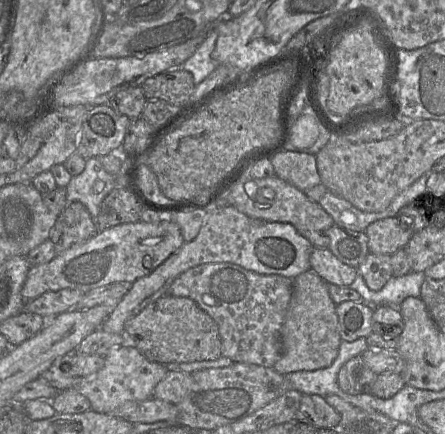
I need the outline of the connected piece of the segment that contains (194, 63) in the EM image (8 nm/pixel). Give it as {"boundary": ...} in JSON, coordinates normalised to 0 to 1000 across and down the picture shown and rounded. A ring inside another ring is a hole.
{"boundary":[[[476,55],[467,62],[463,90],[409,150],[409,159],[434,173],[438,198],[452,191],[488,154],[483,141],[476,136],[488,90],[485,55]]]}

